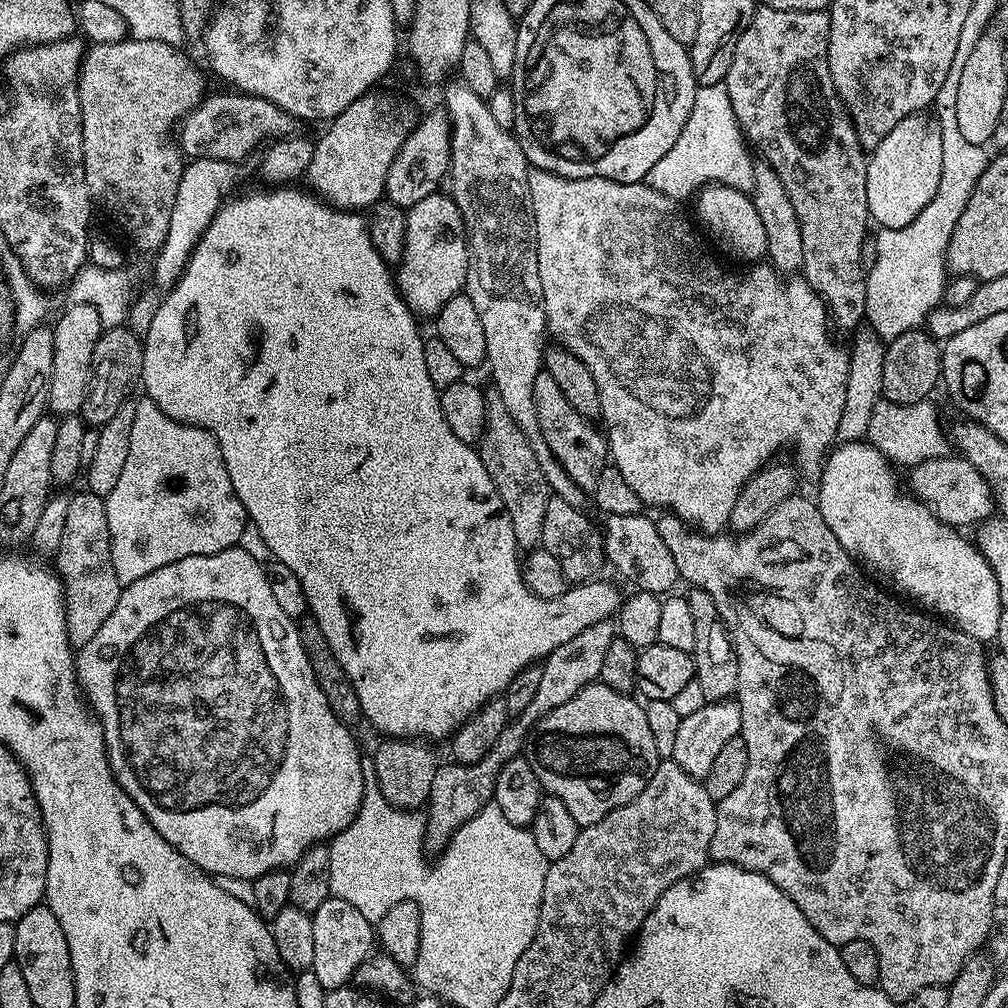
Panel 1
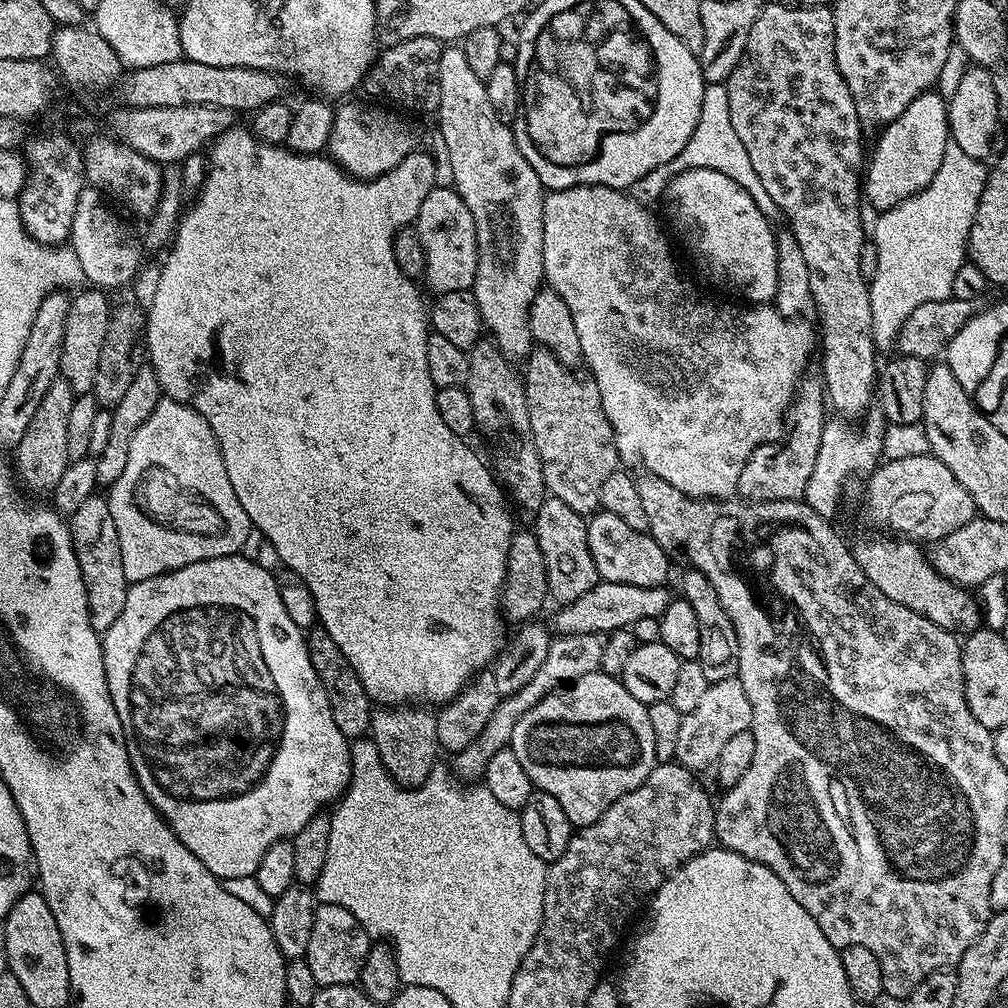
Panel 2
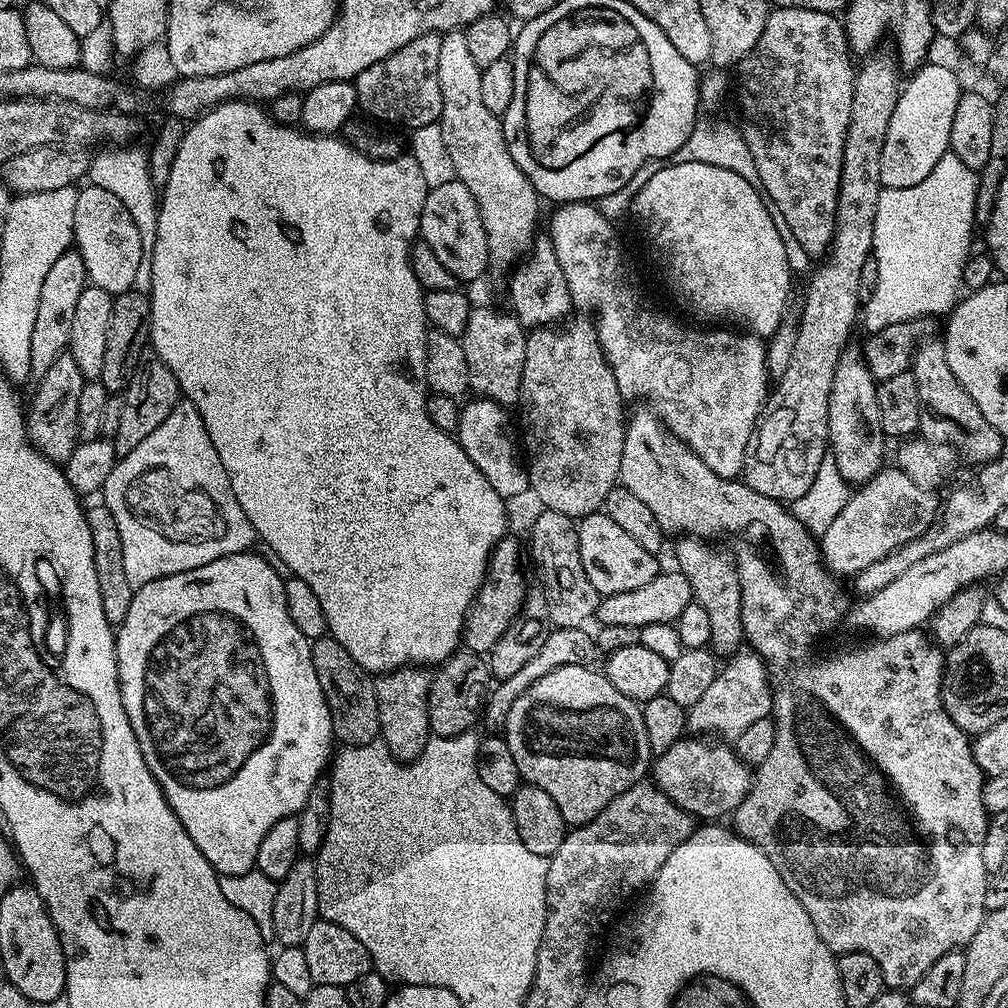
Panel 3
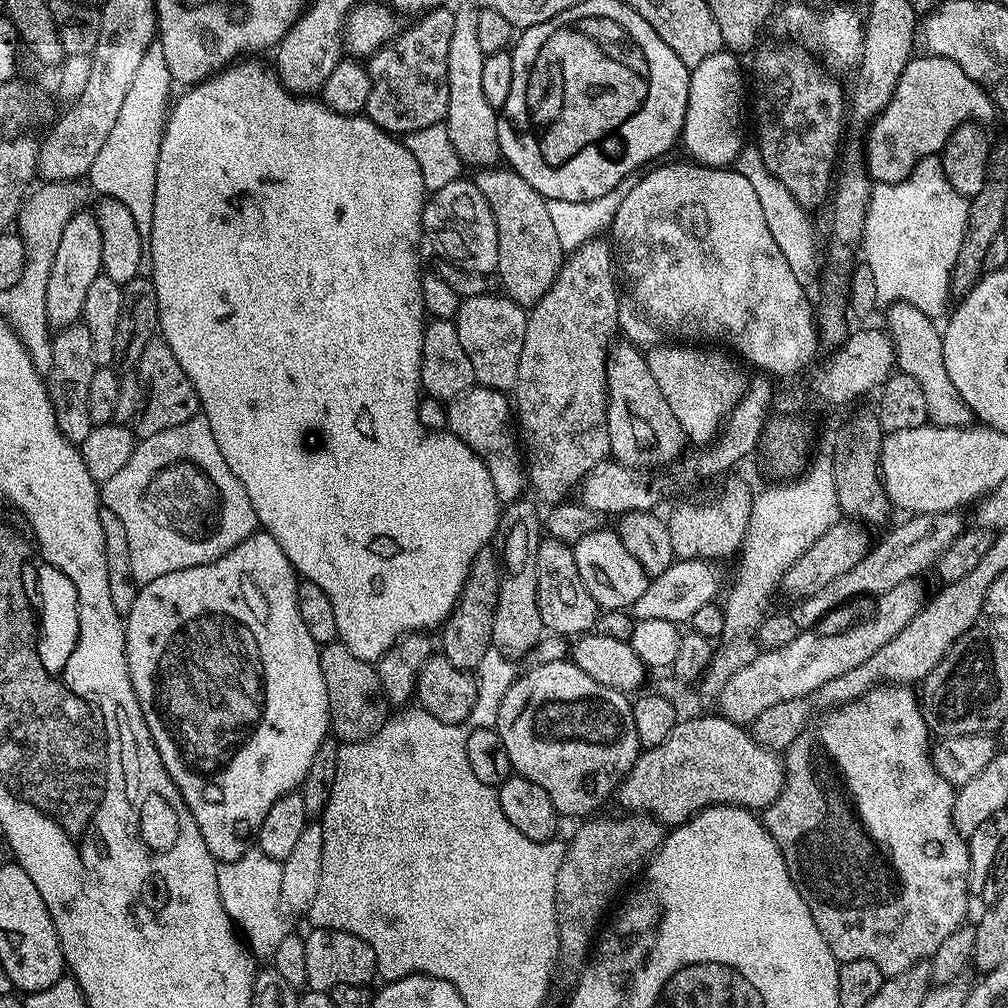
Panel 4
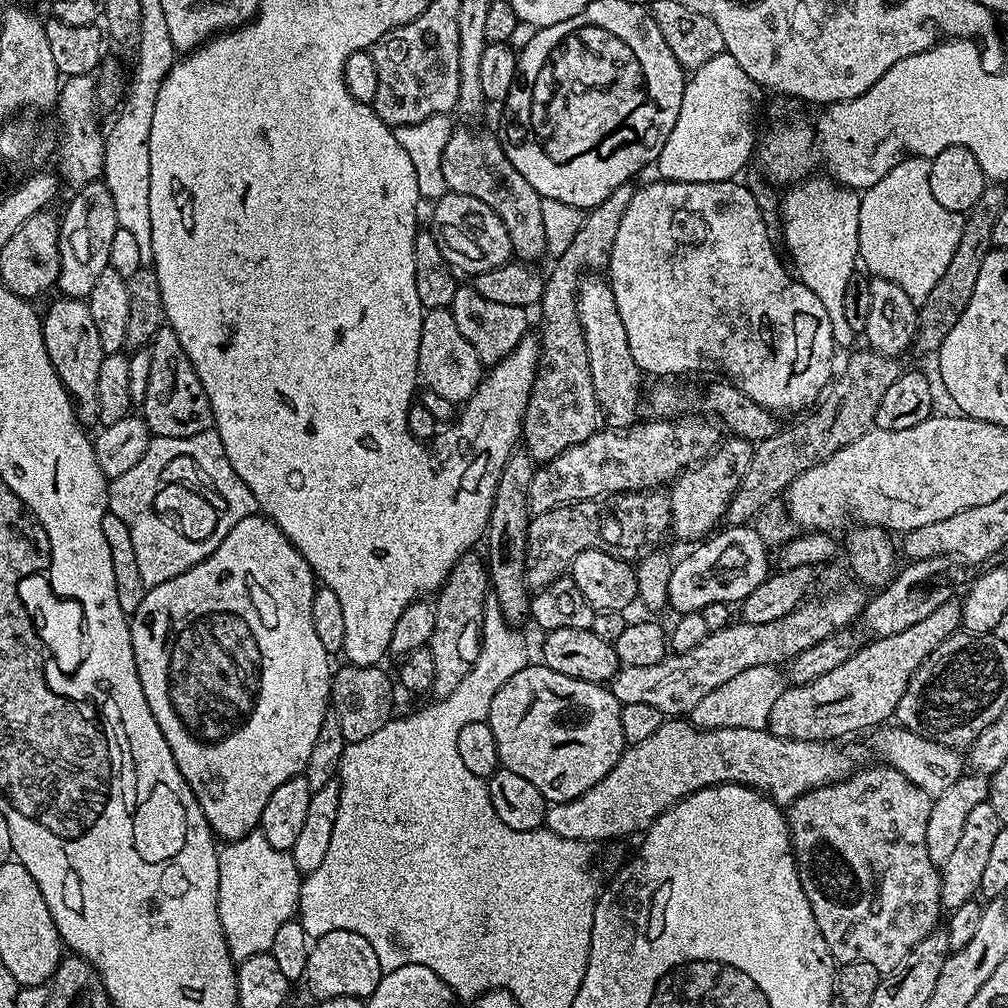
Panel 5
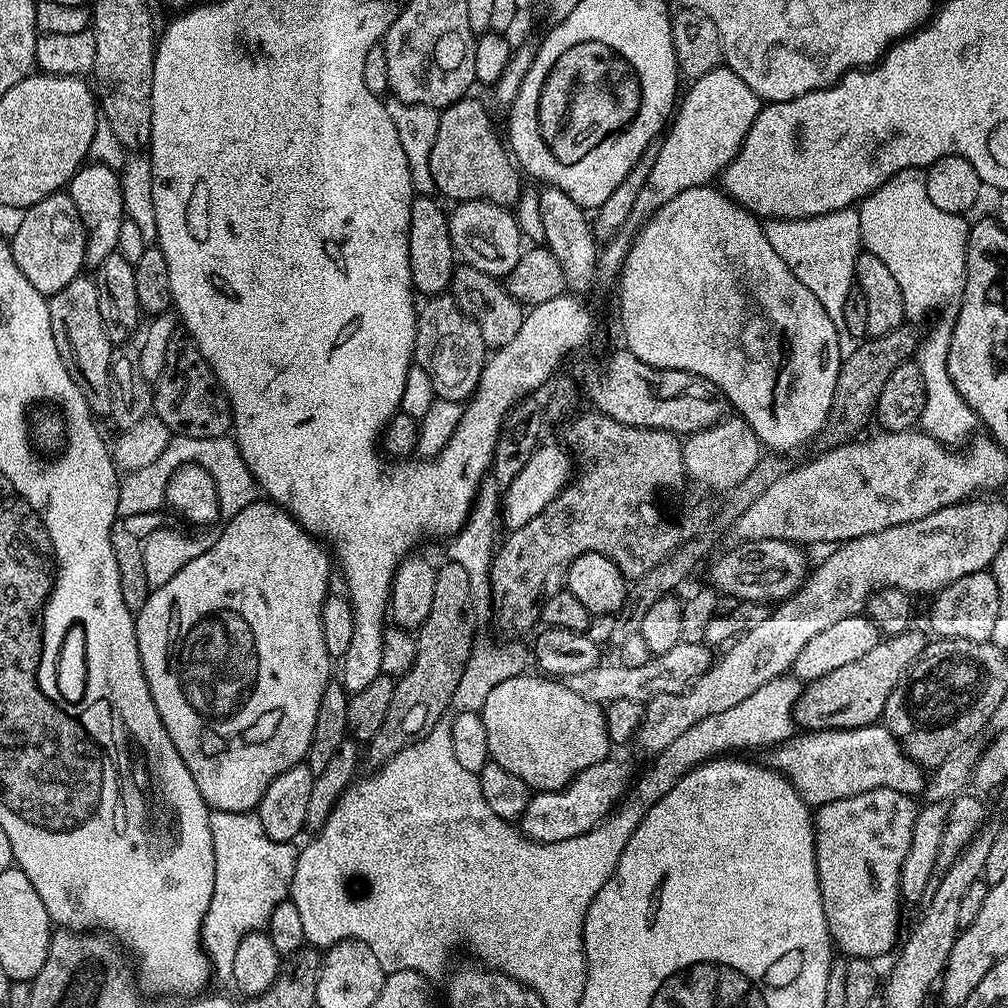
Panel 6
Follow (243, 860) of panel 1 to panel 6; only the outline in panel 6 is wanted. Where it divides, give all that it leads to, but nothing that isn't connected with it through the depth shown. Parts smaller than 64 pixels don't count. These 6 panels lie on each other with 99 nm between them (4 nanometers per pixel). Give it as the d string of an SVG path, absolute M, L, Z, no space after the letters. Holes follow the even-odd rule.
M257 502L249 508L243 508L238 514L234 514L232 521L224 528L220 529L220 536L213 542L207 550L202 554L198 554L198 558L194 558L191 564L182 566L182 570L178 570L178 574L174 574L174 578L170 578L170 582L166 582L161 588L153 588L152 593L146 598L146 602L142 606L140 612L135 613L136 621L136 641L138 642L138 654L142 662L142 670L146 682L150 686L150 698L154 698L154 706L158 710L158 718L162 722L162 726L166 726L166 734L170 734L170 742L174 742L174 746L178 750L178 754L182 758L182 762L186 762L186 770L190 770L190 774L194 778L194 782L198 786L202 798L208 803L209 809L218 812L250 812L259 804L262 794L266 794L266 786L270 786L270 782L274 782L274 778L278 778L278 774L282 774L282 770L290 770L298 763L301 763L308 755L308 747L310 746L310 738L314 734L314 722L318 718L318 702L322 702L322 690L326 690L328 681L333 679L332 664L333 657L329 656L326 650L326 642L322 638L322 606L324 605L324 597L329 595L328 575L331 574L332 568L334 572L334 564L330 559L330 552L327 547L323 548L321 541L315 536L311 536L301 524L299 524L290 513L284 511L278 504L271 502Z

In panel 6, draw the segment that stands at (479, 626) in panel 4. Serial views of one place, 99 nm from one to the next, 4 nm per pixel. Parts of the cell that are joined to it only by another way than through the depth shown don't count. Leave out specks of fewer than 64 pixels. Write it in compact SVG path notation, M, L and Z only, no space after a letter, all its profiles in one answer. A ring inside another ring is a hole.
M451 562L441 563L436 570L434 603L430 605L430 614L415 633L416 664L395 681L390 710L386 710L386 722L382 722L378 734L367 741L366 764L369 764L369 769L382 767L386 760L394 758L394 754L421 736L428 735L434 726L441 723L440 715L447 710L460 680L462 684L465 679L474 651L472 635L476 632L476 623L478 617L472 604L472 587L466 570Z

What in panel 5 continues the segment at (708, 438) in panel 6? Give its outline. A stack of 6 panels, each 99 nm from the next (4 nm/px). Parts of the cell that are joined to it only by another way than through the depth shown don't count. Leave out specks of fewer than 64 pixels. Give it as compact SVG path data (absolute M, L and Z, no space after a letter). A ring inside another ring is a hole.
M725 439L702 463L676 477L668 498L672 506L671 535L676 535L680 540L700 542L717 531L716 523L727 517L730 502L742 482L742 474L746 474L746 466L750 466L752 450L753 445L749 441Z

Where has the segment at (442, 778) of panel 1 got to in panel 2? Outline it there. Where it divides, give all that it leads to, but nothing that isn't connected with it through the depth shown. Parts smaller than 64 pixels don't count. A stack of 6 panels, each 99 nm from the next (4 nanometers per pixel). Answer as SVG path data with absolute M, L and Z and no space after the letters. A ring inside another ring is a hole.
M577 634L571 638L556 639L549 643L548 653L538 674L534 674L534 678L530 678L530 682L526 682L526 686L522 686L522 690L518 690L518 694L510 694L501 698L498 706L494 706L494 714L490 714L490 722L486 722L486 726L482 726L482 734L478 734L478 738L474 738L474 742L470 742L470 746L466 746L464 752L455 753L451 757L451 771L461 781L476 782L483 777L490 758L494 758L494 754L498 754L498 750L511 745L514 726L518 726L518 722L522 719L522 714L526 714L526 710L538 706L538 702L542 702L542 698L546 698L551 692L573 684L586 674L600 671L602 646L604 645L603 635Z

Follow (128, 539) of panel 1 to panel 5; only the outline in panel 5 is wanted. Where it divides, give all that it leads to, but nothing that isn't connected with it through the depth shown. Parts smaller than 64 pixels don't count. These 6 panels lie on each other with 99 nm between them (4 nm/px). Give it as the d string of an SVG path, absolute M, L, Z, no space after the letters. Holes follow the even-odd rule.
M215 430L199 432L186 438L152 436L146 446L146 454L142 454L142 459L131 470L126 470L126 474L111 477L108 485L108 510L118 518L122 518L122 522L126 522L126 526L130 530L130 542L134 542L134 554L138 557L138 570L142 573L145 589L162 586L162 582L176 580L178 574L191 572L198 562L202 562L207 556L214 554L214 550L218 550L218 546L223 540L222 538L212 538L198 546L192 546L190 542L178 544L178 530L174 526L170 526L170 516L168 516L168 522L158 520L158 514L154 512L154 508L148 506L150 490L152 490L150 484L152 484L152 480L156 482L158 464L166 464L166 460L170 460L172 456L182 454L182 452L194 454L208 472L214 472L214 478L220 478L218 486L224 488L224 492L228 496L232 496L228 500L228 504L230 504L230 512L232 512L233 526L238 526L238 522L242 522L242 518L253 515L257 511L254 494L250 494L246 482L242 482L242 478L238 478L238 474L234 474L234 466L230 466L230 458L226 458L226 450L222 450L222 438Z

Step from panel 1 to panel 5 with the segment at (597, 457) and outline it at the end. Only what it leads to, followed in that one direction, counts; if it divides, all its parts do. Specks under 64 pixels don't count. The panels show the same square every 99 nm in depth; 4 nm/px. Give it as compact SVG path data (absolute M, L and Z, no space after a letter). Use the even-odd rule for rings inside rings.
M632 182L618 186L610 198L602 198L598 206L587 209L578 234L574 234L567 250L555 257L552 273L547 273L544 293L538 305L540 320L544 323L544 329L538 332L540 362L522 421L522 444L533 461L553 460L570 446L586 442L586 438L598 431L598 405L594 382L590 378L590 362L578 316L576 292L585 270L607 269L608 259L614 250L614 234L618 234L622 214L626 214L626 206L630 206L630 198L634 198L636 189L637 185Z

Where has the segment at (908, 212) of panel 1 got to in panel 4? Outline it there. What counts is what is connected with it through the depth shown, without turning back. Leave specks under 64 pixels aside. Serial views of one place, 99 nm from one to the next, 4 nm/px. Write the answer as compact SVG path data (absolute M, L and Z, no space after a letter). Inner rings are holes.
M917 55L909 60L906 70L902 70L892 101L880 111L880 116L867 129L864 160L868 164L868 175L875 183L902 182L914 170L919 160L943 153L944 144L958 125L969 123L969 121L985 122L984 120L990 119L992 115L994 117L997 115L998 109L992 97L984 91L983 86L975 84L969 78L966 70L962 70L962 66L941 56L923 55Z

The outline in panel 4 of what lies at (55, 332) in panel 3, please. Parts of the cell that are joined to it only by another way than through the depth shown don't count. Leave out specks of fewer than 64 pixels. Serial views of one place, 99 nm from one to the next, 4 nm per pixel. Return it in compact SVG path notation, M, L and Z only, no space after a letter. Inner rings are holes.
M77 210L66 222L58 250L50 266L50 283L46 286L46 318L49 329L59 330L77 323L83 317L86 294L94 278L102 274L102 230L95 215L88 210Z

